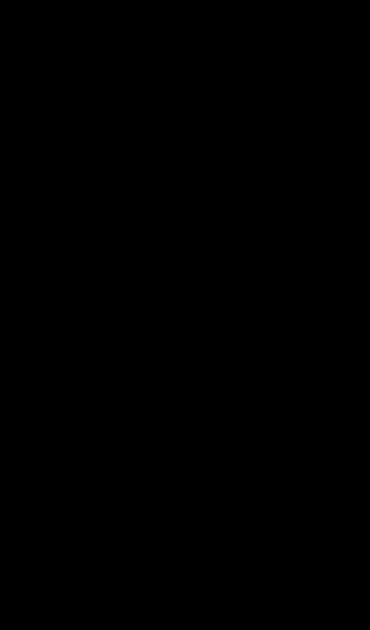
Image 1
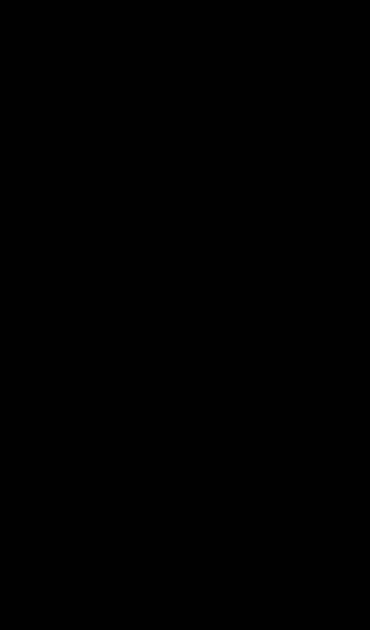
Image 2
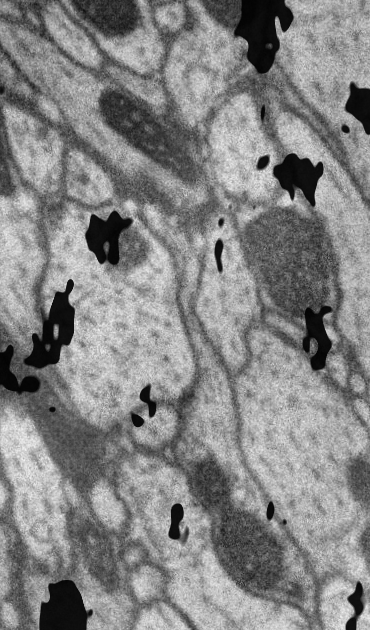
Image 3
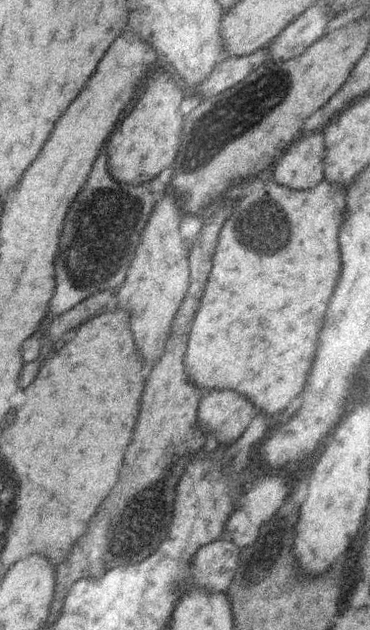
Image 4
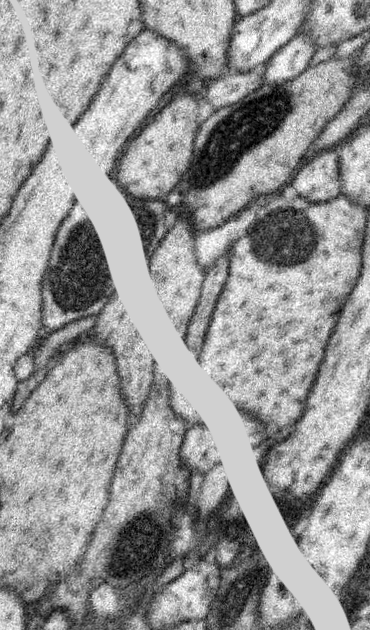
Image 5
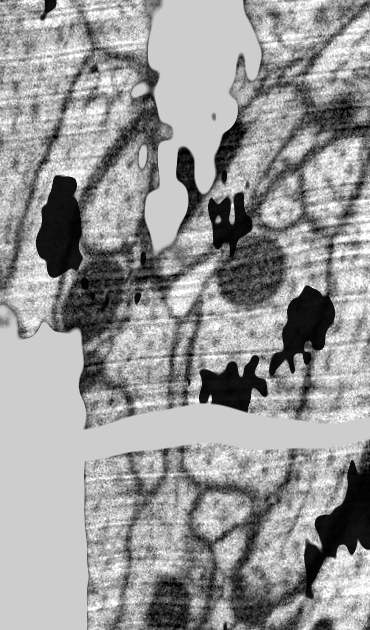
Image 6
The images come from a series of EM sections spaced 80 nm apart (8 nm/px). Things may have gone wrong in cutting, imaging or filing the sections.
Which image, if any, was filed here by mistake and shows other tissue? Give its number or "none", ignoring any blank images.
none

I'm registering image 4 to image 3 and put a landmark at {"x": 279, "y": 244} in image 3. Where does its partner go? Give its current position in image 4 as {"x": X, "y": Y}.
{"x": 109, "y": 214}

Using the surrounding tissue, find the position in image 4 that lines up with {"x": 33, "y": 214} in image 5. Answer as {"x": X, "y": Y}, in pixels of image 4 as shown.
{"x": 50, "y": 192}

